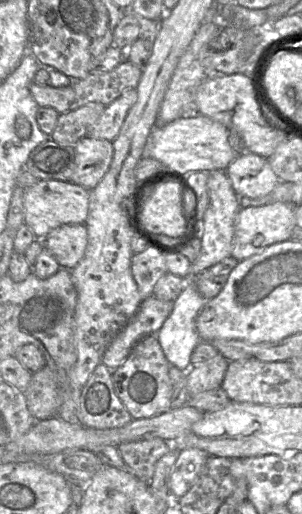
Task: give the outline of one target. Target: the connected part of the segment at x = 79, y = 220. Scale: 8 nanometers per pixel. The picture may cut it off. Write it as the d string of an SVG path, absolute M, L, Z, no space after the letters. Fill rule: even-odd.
M39 180L25 189L25 224L36 240L44 240L54 229L67 224L85 224L90 202L90 190L71 181Z

